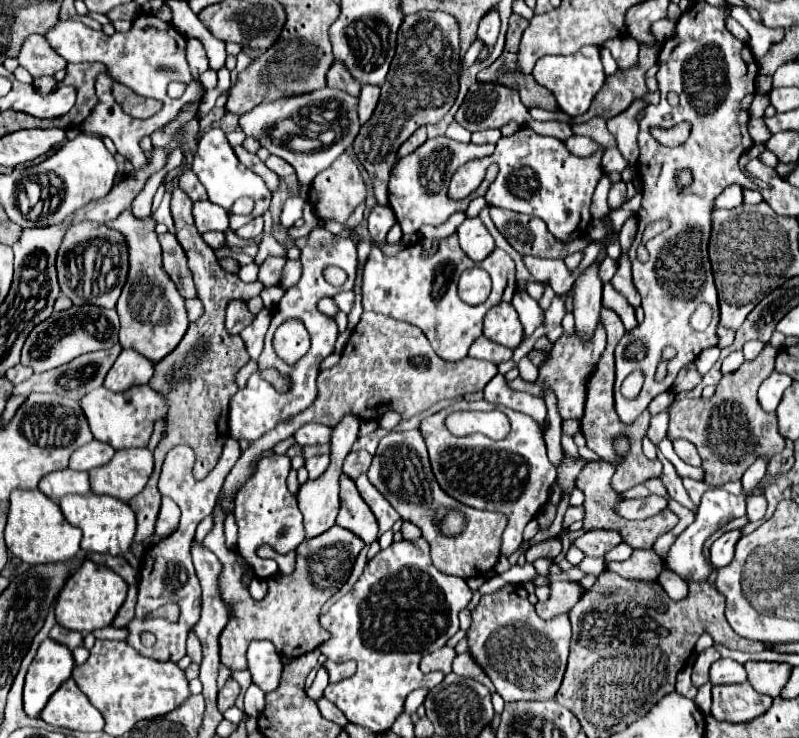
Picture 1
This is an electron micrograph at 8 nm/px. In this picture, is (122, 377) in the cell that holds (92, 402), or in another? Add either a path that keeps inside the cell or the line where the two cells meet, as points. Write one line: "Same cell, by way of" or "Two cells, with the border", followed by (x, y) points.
Two cells, with the border (103, 386), (105, 386), (105, 389), (108, 389), (109, 391), (114, 391), (115, 393), (124, 393), (125, 391), (132, 389), (134, 386), (149, 384)

